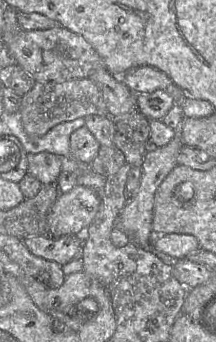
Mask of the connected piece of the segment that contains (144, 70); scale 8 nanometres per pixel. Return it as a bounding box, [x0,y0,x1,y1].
[121,66,173,95]

